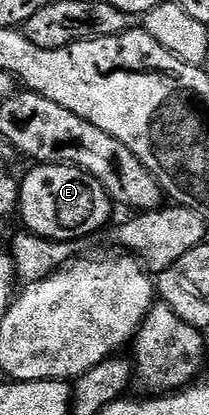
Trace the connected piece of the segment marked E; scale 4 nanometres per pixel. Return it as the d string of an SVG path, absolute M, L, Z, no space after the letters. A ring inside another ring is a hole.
M38 164L31 168L26 177L21 177L18 190L18 212L26 223L25 231L49 240L79 242L109 222L112 201L92 174L70 164Z

